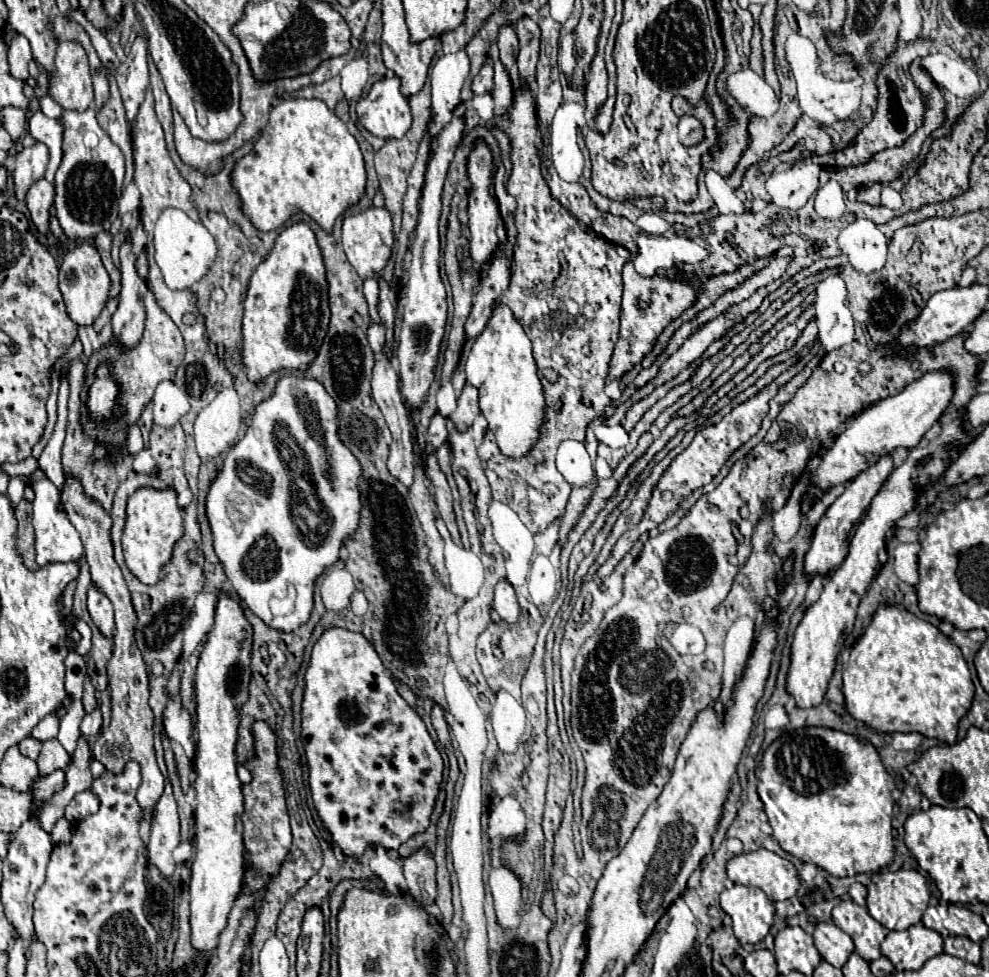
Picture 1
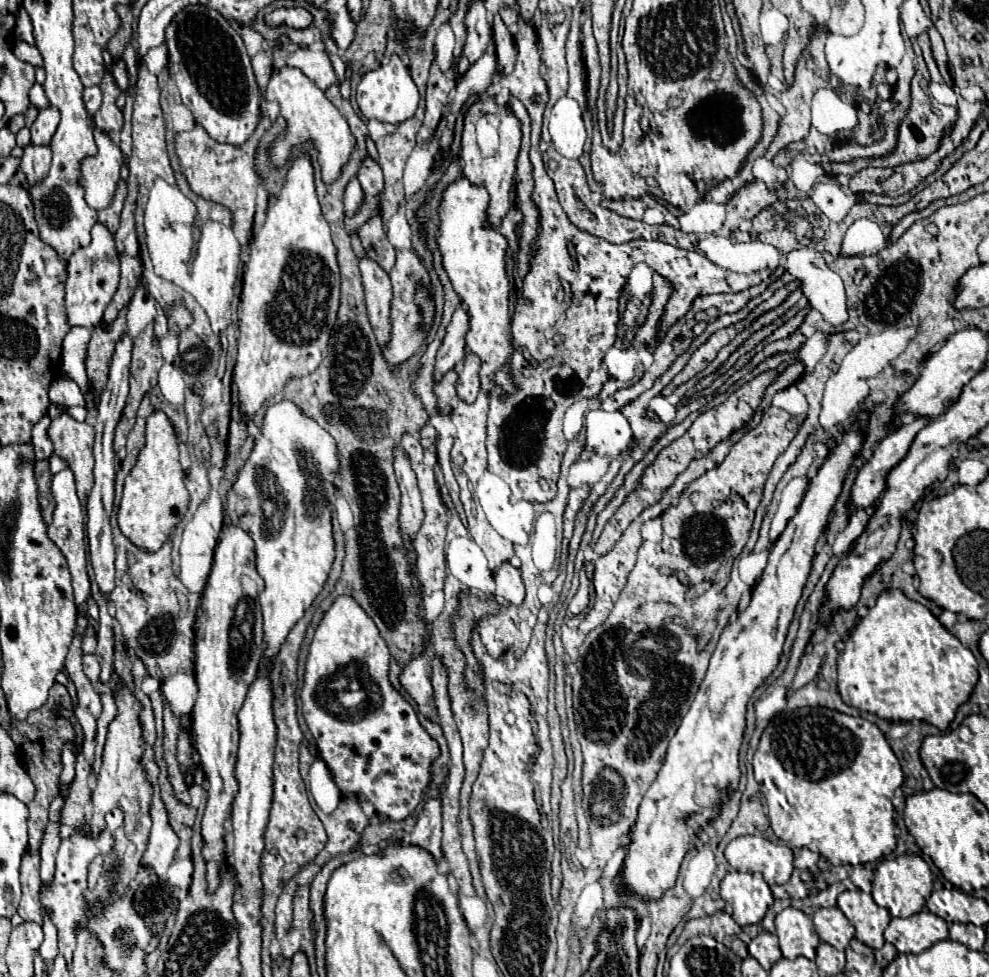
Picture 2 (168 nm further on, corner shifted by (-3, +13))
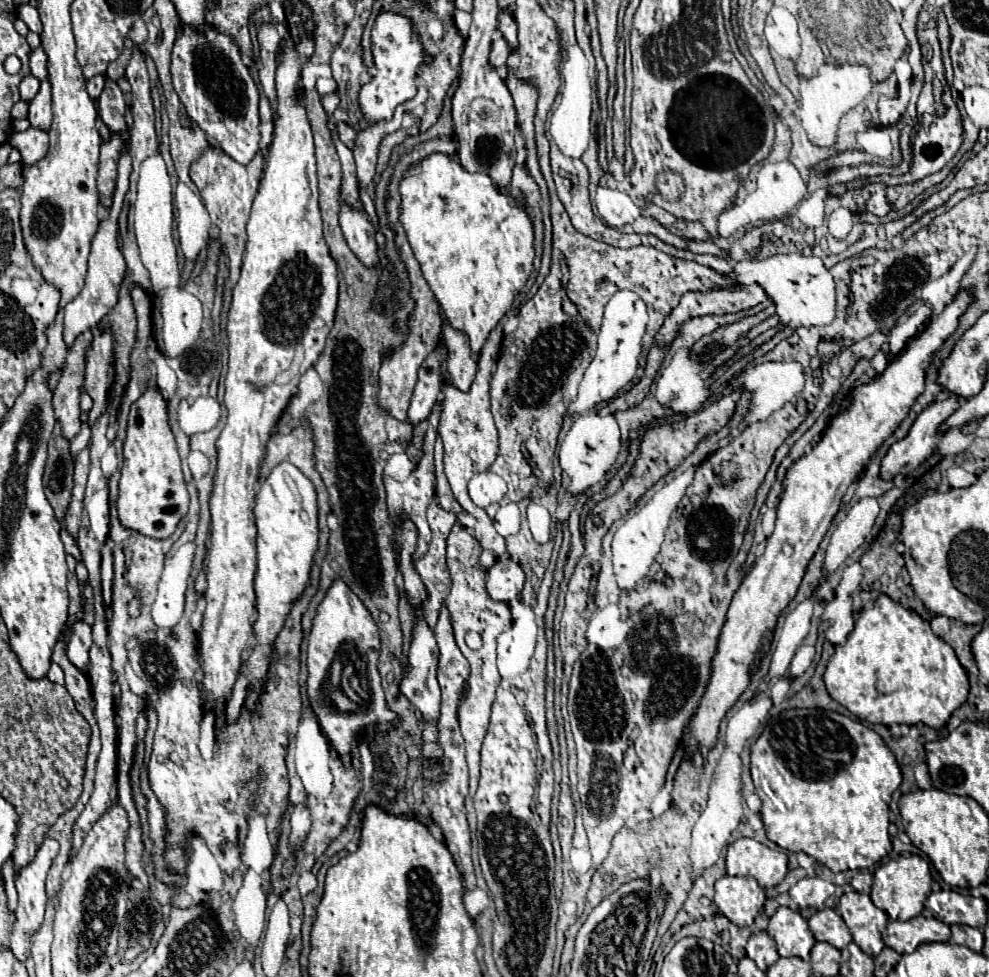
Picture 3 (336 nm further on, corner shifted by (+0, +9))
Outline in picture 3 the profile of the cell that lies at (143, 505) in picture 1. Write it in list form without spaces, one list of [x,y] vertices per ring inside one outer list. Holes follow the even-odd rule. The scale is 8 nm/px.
[[[148,388],[130,408],[120,474],[120,496],[116,502],[120,524],[154,540],[170,538],[178,522],[186,516],[190,498],[182,478],[174,434],[168,424],[166,402],[158,390]]]

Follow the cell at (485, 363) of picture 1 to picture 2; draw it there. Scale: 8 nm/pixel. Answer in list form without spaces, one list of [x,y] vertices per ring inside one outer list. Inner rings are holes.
[[[465,176],[445,186],[441,196],[437,246],[441,252],[441,264],[457,292],[461,304],[469,314],[467,346],[481,358],[481,376],[491,378],[505,392],[513,392],[513,376],[509,372],[511,346],[511,322],[509,322],[509,276],[505,268],[507,238],[489,226],[487,220],[489,194],[483,184],[471,184]]]

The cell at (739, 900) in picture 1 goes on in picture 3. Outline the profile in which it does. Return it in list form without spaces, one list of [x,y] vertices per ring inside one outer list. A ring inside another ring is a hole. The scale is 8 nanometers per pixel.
[[[722,876],[716,882],[714,902],[736,926],[752,926],[766,902],[766,894],[752,876]]]

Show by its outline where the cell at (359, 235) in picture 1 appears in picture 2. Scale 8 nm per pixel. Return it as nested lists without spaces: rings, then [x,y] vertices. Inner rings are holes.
[[[365,156],[363,158],[363,164],[357,172],[357,178],[363,186],[363,192],[365,192],[365,202],[361,204],[361,210],[359,214],[351,216],[351,218],[345,218],[345,228],[347,232],[359,232],[359,226],[363,222],[367,222],[379,208],[379,200],[381,200],[381,192],[383,192],[383,174],[381,174],[381,168],[379,164],[371,158],[371,156]]]

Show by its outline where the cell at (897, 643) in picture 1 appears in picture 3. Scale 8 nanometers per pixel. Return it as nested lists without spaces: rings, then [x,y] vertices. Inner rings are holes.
[[[880,594],[870,610],[856,620],[844,646],[836,646],[824,674],[828,694],[870,724],[926,724],[942,728],[950,714],[966,702],[970,682],[954,650],[938,638],[930,624]]]

